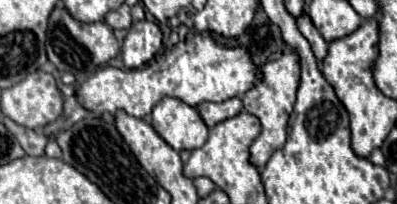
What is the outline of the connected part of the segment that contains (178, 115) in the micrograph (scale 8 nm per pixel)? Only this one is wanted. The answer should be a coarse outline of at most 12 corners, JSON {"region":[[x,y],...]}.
{"region":[[164,97],[152,111],[154,131],[176,151],[206,143],[198,111]]}

